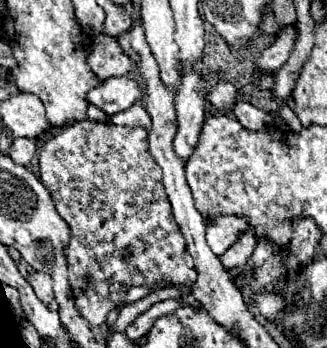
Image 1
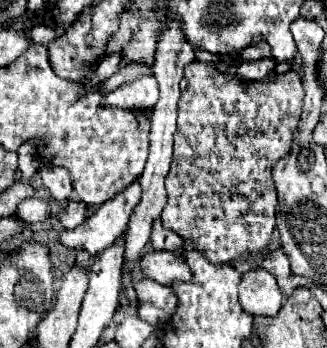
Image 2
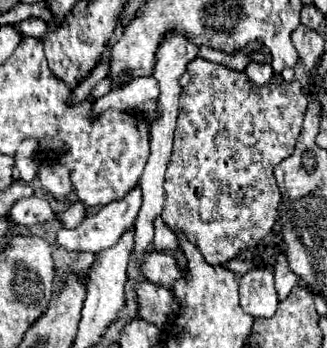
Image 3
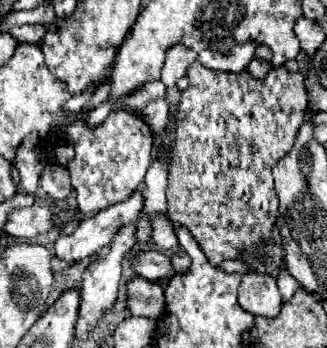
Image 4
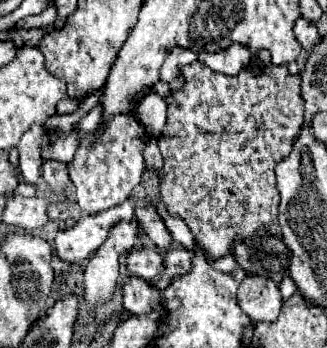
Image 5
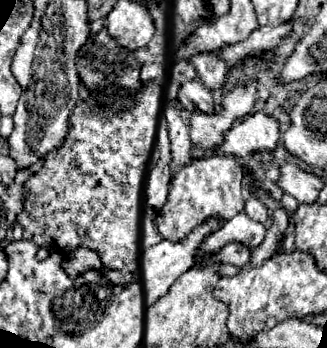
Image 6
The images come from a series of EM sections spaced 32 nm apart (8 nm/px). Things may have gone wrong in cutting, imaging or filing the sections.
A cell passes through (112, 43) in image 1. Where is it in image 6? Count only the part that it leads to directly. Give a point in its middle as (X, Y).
(212, 72)

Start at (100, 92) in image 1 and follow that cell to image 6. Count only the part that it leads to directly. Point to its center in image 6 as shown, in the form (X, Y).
(193, 95)

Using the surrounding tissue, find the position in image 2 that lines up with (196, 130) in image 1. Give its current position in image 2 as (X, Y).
(114, 197)

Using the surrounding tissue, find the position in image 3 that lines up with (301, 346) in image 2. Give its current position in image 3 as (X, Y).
(295, 346)

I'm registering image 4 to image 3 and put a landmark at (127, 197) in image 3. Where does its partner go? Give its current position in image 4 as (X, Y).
(128, 197)

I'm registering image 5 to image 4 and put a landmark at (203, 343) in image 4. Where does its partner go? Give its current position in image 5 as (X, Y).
(205, 346)

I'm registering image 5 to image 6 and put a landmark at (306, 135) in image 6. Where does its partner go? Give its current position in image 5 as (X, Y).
(29, 260)

